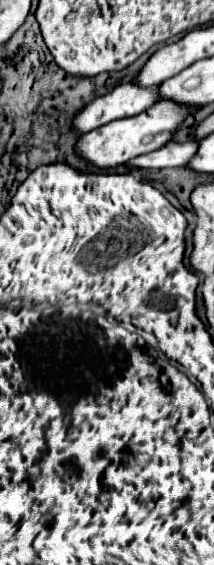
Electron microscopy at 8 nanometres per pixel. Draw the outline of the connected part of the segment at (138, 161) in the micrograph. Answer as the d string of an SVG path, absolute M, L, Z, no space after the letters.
M171 142L161 146L159 150L153 150L149 154L141 154L133 160L129 160L125 166L137 166L137 168L177 168L177 166L185 166L191 158L191 154L195 154L195 146L197 142Z

